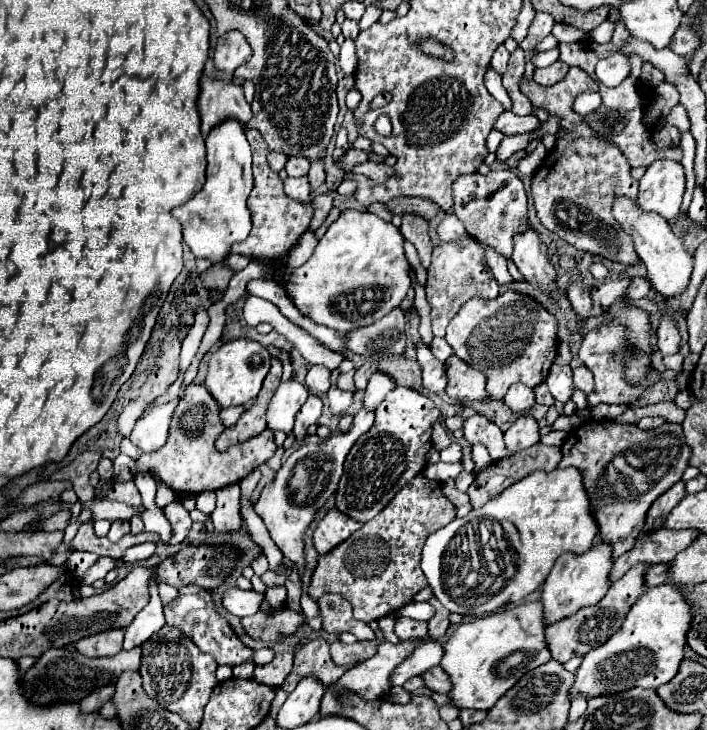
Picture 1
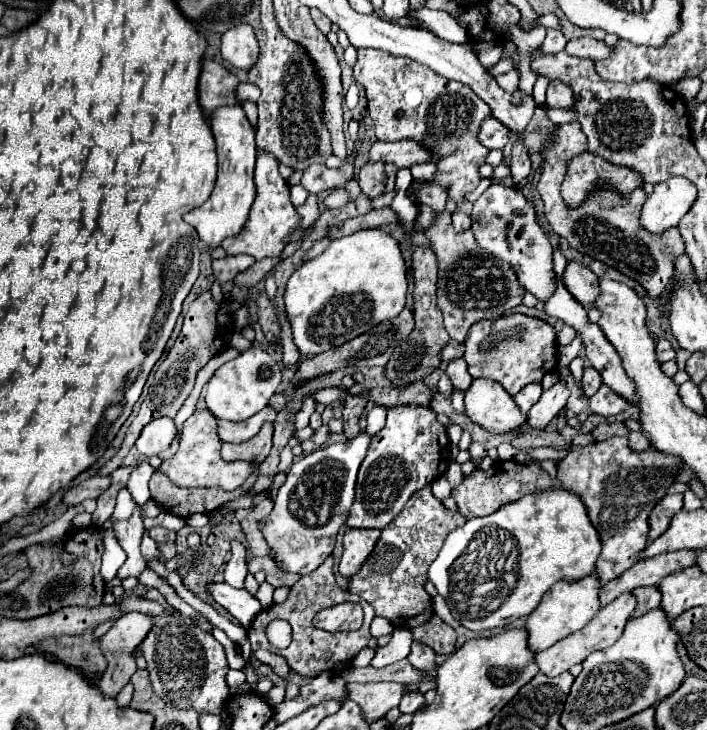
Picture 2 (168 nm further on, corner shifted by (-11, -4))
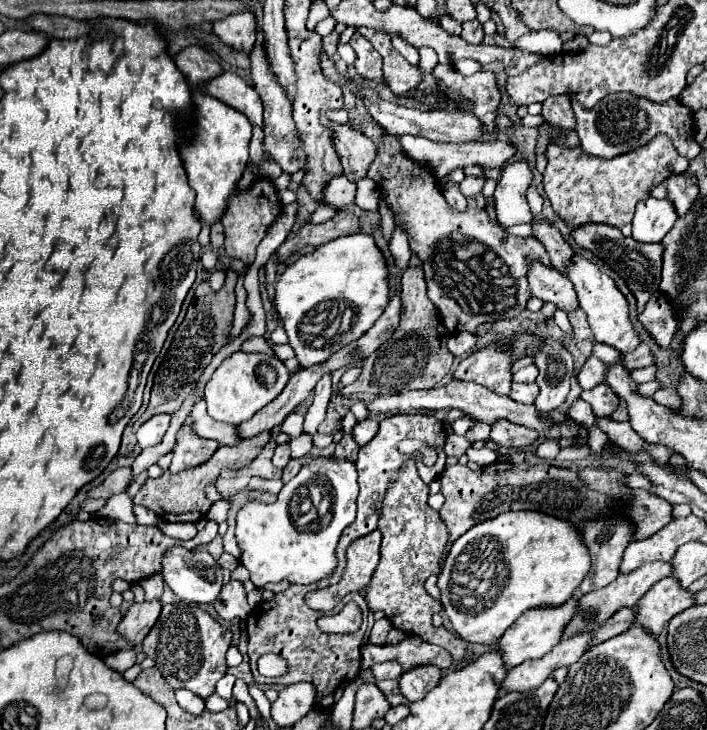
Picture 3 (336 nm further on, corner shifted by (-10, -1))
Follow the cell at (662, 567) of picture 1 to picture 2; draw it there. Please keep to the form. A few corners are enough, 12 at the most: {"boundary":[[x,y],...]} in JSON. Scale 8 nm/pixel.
{"boundary":[[642,587],[632,591],[636,597],[634,617],[660,605],[658,587]]}

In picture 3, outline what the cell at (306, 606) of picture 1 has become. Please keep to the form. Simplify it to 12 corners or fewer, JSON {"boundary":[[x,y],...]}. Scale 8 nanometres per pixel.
{"boundary":[[317,456],[237,514],[257,588],[335,568],[357,470]]}

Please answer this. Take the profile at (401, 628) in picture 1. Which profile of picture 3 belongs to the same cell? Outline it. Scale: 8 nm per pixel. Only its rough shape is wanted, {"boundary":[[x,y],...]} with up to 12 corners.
{"boundary":[[435,666],[409,668],[399,678],[409,702],[421,700],[441,678]]}

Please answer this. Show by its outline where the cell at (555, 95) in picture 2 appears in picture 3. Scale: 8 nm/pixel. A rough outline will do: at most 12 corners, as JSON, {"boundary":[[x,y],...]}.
{"boundary":[[549,96],[541,114],[553,126],[575,126],[567,96]]}

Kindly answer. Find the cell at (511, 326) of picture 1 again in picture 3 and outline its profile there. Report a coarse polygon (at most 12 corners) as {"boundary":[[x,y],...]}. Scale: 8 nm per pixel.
{"boundary":[[491,340],[459,362],[455,378],[507,396],[513,344]]}

